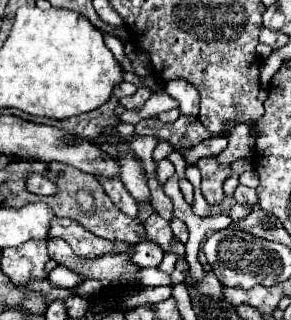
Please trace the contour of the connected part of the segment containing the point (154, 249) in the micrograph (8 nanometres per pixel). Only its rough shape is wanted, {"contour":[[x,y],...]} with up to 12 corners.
{"contour":[[145,240],[135,246],[129,262],[157,268],[163,250]]}

